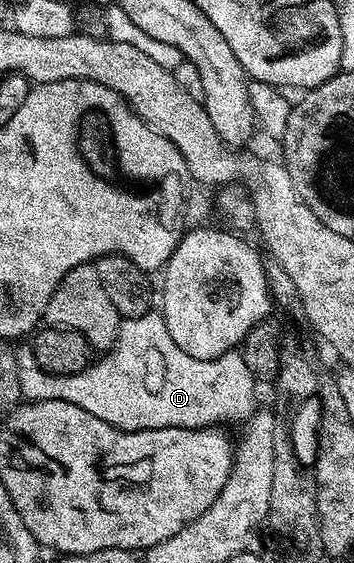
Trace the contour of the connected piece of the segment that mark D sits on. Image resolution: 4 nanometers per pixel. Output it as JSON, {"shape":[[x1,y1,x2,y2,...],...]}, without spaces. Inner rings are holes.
{"shape":[[150,311,142,317,127,317,117,329,117,338,112,349,104,354,102,361,94,360,77,374,51,374,41,369,36,362,32,348,17,349,19,363,19,387,22,398,29,401,50,401,59,399,91,411,95,419,114,425,117,429,126,429,134,433,140,429,162,429,179,427,180,429,208,429,221,427,224,421,244,422,254,412,253,385,255,378,248,369,240,352,230,351,213,361,195,359,171,339,167,323,160,312]]}

